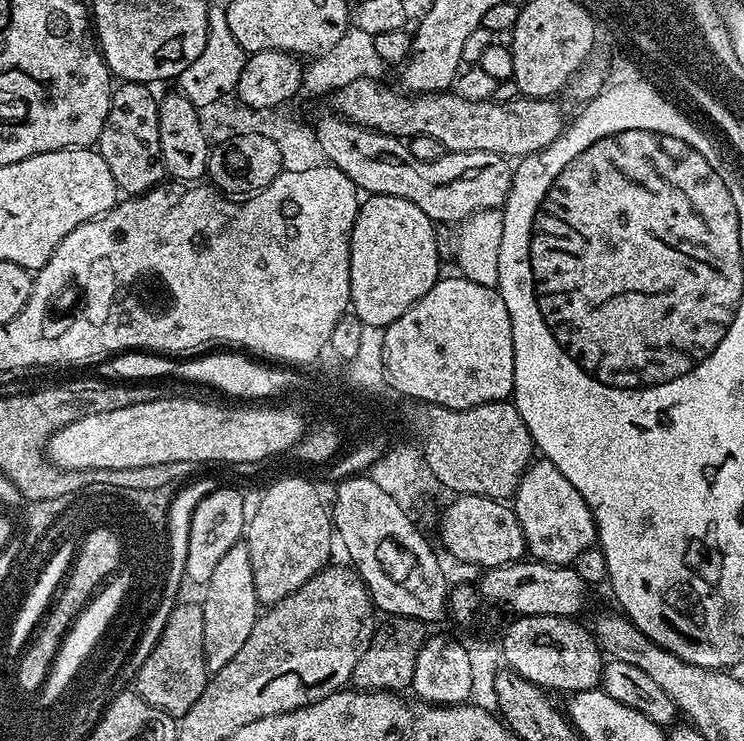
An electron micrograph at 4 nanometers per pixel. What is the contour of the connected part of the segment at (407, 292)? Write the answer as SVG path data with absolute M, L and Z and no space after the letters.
M369 195L361 203L348 249L350 308L362 323L390 327L441 279L435 228L433 220L406 198Z

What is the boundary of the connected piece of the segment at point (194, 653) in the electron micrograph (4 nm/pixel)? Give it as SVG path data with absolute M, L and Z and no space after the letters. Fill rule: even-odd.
M177 603L172 609L169 621L162 630L153 652L137 670L134 679L134 691L150 706L179 718L202 698L202 690L206 690L210 679L208 663L204 657L204 623L203 607L199 603Z

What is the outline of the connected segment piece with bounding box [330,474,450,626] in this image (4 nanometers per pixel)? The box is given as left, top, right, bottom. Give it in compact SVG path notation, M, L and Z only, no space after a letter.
M368 474L341 480L335 488L336 501L331 501L330 504L334 532L339 543L340 540L344 543L344 548L352 559L351 567L368 587L368 595L371 596L373 605L381 613L384 611L385 617L405 616L422 620L428 626L432 626L435 620L445 619L450 580L444 577L444 568L436 561L437 549L428 545L428 540L420 533L419 526L411 520L410 512L394 502Z

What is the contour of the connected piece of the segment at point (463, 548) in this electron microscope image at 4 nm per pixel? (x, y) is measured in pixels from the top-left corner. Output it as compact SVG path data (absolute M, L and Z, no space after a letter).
M457 495L440 516L439 547L464 564L477 564L480 570L500 568L525 559L524 535L515 511L507 503L490 497Z

